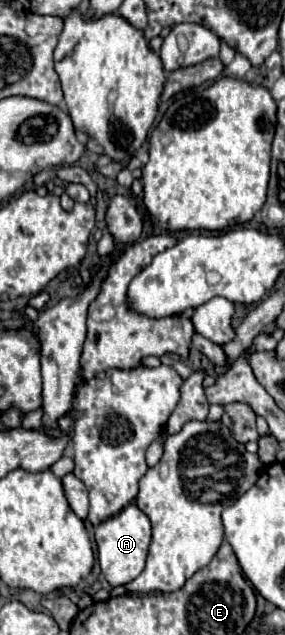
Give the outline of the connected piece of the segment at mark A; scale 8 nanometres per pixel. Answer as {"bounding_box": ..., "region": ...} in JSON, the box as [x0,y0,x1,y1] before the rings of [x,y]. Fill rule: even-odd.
{"bounding_box":[95,503,151,587],"region":[[[129,503],[125,509],[121,509],[113,517],[105,519],[95,529],[99,565],[101,565],[105,579],[111,583],[111,587],[129,583],[131,579],[135,579],[143,571],[149,541],[151,541],[151,521],[135,503]]]}

